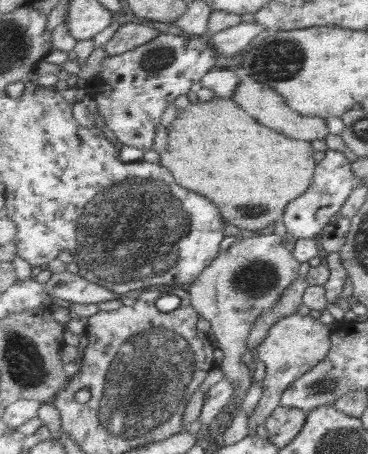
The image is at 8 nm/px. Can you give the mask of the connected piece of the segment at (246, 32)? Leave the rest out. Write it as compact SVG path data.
M256 21L252 23L243 22L238 26L233 26L228 30L223 30L210 37L211 43L221 56L236 56L249 49L262 32L270 31L267 26Z

